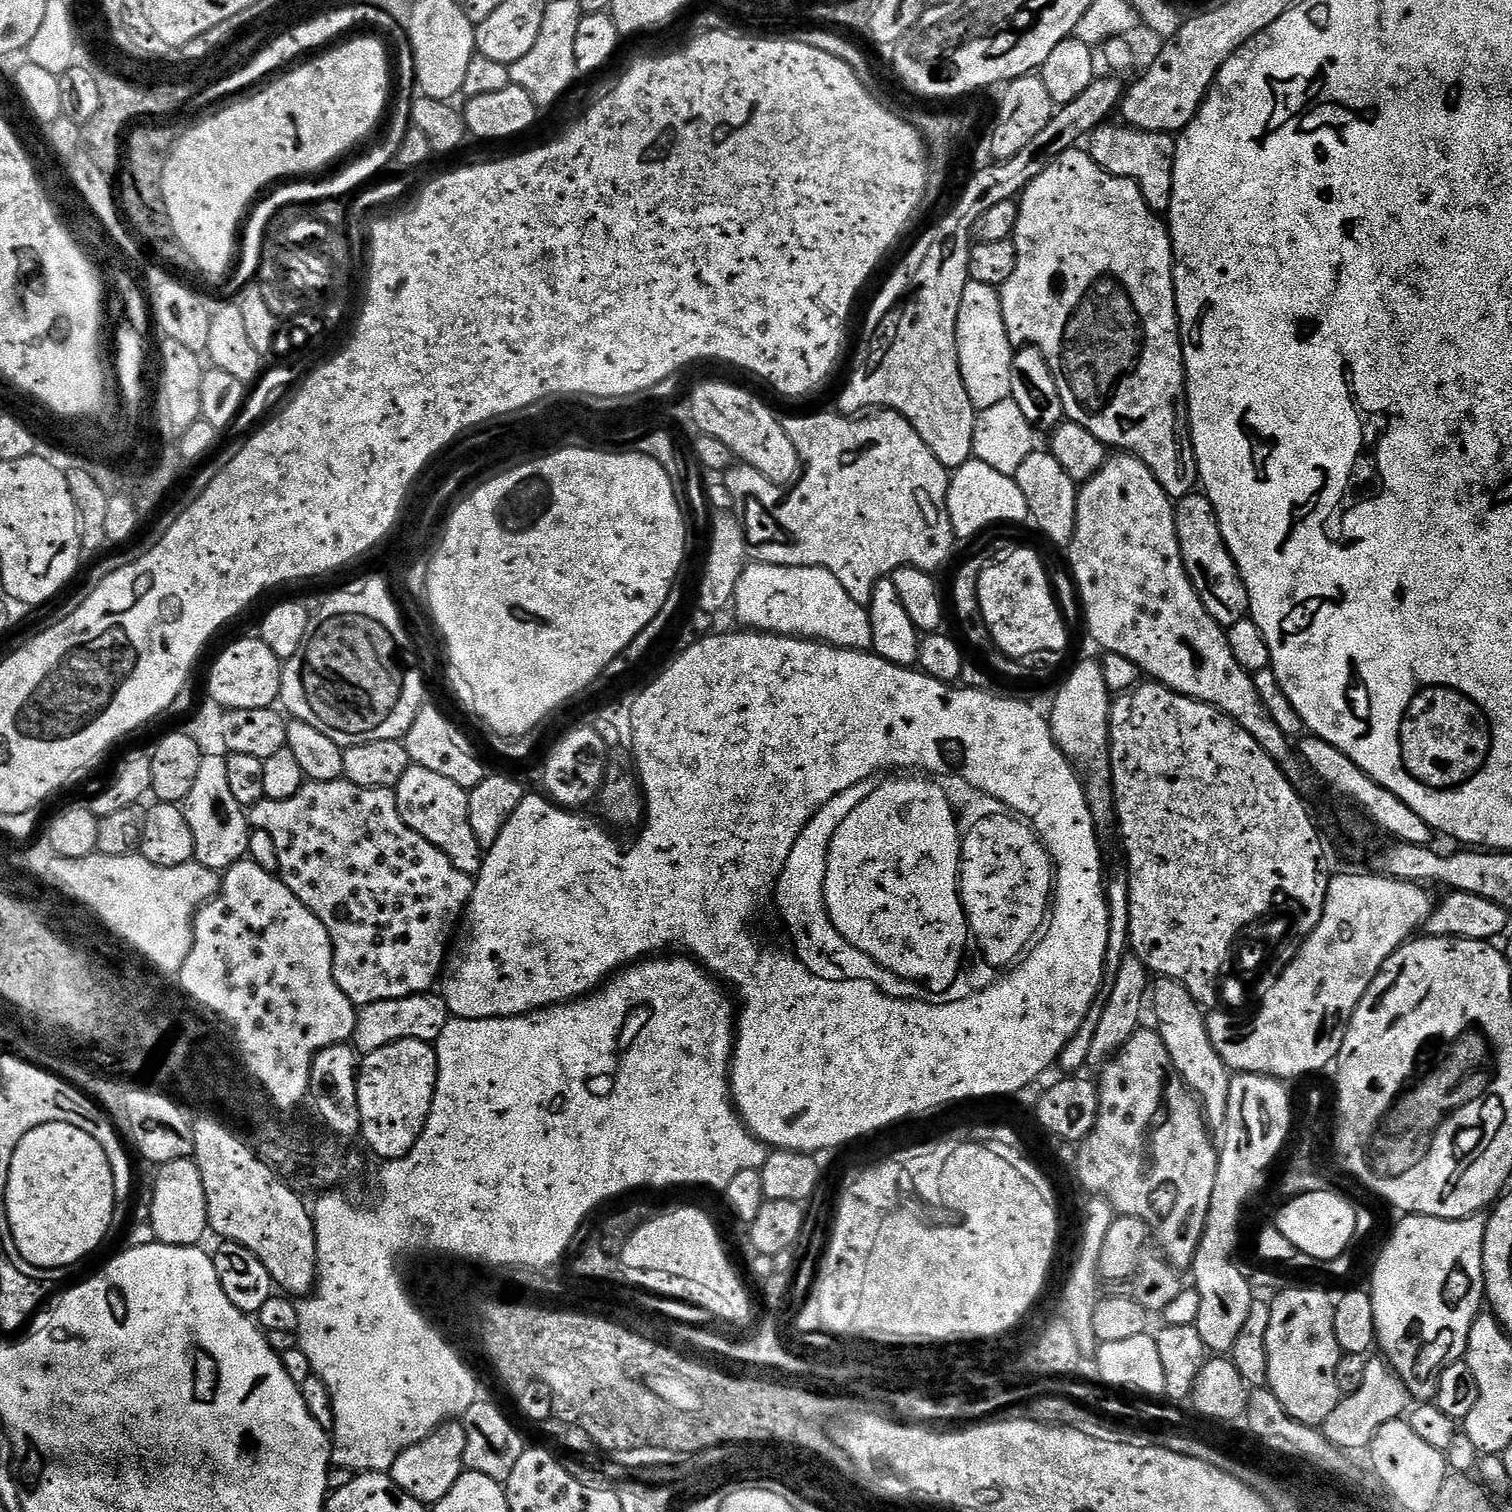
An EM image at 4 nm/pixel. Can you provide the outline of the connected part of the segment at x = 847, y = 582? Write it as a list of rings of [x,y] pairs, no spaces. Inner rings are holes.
[[[872,410],[867,414],[852,415],[841,414],[839,411],[816,412],[813,416],[796,416],[790,423],[790,435],[794,442],[794,450],[798,450],[802,475],[795,481],[792,493],[779,504],[776,501],[778,485],[770,482],[758,470],[754,470],[749,464],[733,466],[723,473],[722,482],[730,488],[734,494],[734,502],[742,513],[744,536],[748,539],[748,558],[760,566],[771,566],[773,568],[824,568],[846,589],[846,594],[854,598],[854,602],[868,605],[872,601],[874,586],[878,586],[881,578],[891,577],[894,570],[899,568],[920,568],[924,572],[935,573],[948,560],[952,552],[952,543],[957,543],[958,537],[952,530],[950,514],[948,513],[948,486],[950,483],[950,472],[934,458],[930,446],[922,442],[918,430],[910,426],[906,418],[902,418],[900,412],[889,412],[887,410]]]

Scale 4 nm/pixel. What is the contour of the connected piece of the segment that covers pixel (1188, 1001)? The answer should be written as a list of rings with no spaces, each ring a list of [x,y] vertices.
[[[1160,978],[1150,988],[1150,1016],[1151,1012],[1156,1019],[1155,1031],[1159,1032],[1170,1054],[1175,1075],[1191,1088],[1192,1095],[1199,1100],[1209,1129],[1223,1129],[1233,1073],[1222,1062],[1218,1050],[1214,1050],[1214,1042],[1210,1042],[1205,1009],[1193,998],[1190,990],[1182,986],[1182,982]]]

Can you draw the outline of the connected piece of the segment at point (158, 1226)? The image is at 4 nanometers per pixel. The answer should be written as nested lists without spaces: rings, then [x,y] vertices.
[[[181,1159],[159,1165],[156,1185],[152,1188],[152,1217],[150,1223],[155,1239],[161,1244],[187,1244],[196,1246],[201,1243],[204,1231],[209,1231],[208,1203],[202,1182],[200,1167],[195,1159]]]

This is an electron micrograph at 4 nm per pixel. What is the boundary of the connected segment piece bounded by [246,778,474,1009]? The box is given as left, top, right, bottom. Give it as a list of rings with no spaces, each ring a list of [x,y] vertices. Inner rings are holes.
[[[343,778],[334,782],[310,780],[290,798],[281,800],[265,798],[260,803],[253,804],[251,808],[247,809],[246,815],[249,825],[253,829],[261,828],[272,836],[278,854],[280,879],[286,886],[290,886],[292,893],[320,919],[322,926],[326,926],[332,943],[334,982],[338,982],[342,994],[346,994],[346,998],[350,998],[350,1002],[356,1005],[357,1009],[383,1000],[397,1000],[407,996],[428,994],[435,989],[432,988],[435,984],[437,987],[450,951],[450,941],[453,939],[472,897],[474,880],[462,870],[458,870],[458,866],[454,866],[454,862],[450,862],[450,858],[446,858],[446,854],[442,854],[442,850],[438,850],[438,846],[426,842],[426,838],[422,838],[422,834],[418,834],[418,830],[410,830],[410,826],[406,826],[406,822],[402,822],[402,814],[398,814],[398,802],[393,789],[354,786],[354,782]]]

